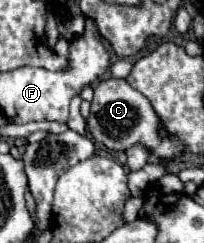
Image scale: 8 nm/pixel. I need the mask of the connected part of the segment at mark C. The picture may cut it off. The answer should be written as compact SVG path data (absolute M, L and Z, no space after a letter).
M110 77L106 81L100 81L100 85L94 89L92 109L90 109L90 117L86 119L86 127L88 127L90 135L94 137L94 141L98 141L106 149L118 151L118 153L120 151L126 153L130 147L142 145L156 157L168 161L168 159L174 159L186 151L186 147L180 139L160 135L162 121L158 119L150 101L140 91L130 87L126 83L126 79Z

